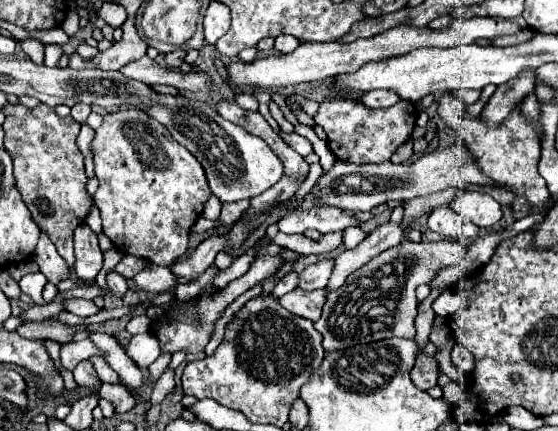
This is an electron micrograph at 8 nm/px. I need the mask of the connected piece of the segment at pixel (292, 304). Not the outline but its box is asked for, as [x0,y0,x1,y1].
[279,288,329,322]

